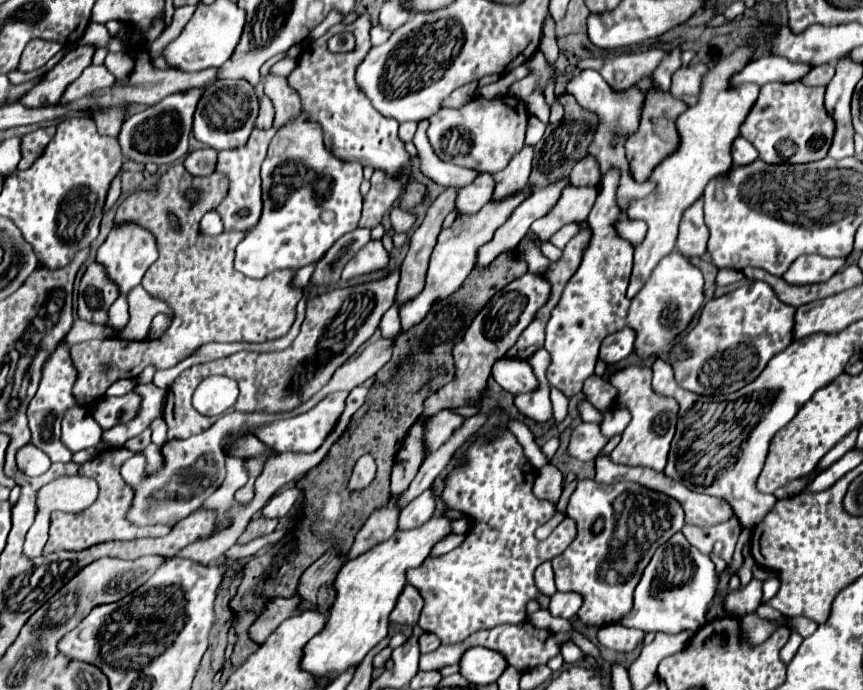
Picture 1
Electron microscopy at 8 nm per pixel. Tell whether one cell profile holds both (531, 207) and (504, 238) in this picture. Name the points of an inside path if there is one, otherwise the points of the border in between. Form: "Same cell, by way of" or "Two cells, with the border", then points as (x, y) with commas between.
Same cell, by way of (514, 221)

